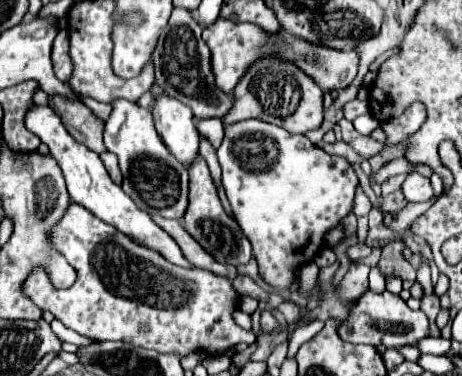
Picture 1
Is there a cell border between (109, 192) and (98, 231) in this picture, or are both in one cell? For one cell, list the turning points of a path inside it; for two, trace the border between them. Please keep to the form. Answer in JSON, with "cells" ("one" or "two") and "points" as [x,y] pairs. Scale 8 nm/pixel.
{"cells":"two","points":[[70,201],[84,206],[99,220],[110,224],[119,232],[125,234],[125,236],[137,242],[137,244],[142,244],[150,249]]}

